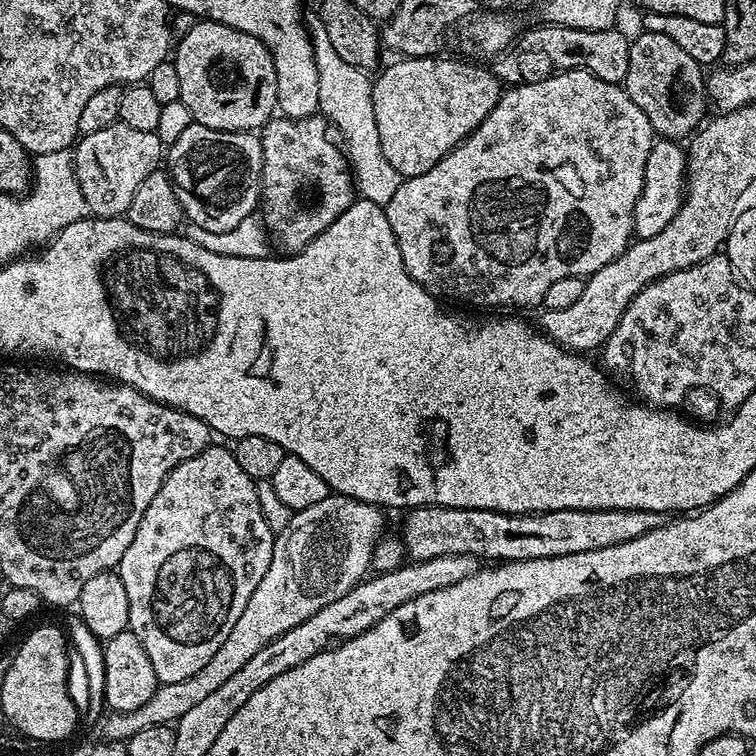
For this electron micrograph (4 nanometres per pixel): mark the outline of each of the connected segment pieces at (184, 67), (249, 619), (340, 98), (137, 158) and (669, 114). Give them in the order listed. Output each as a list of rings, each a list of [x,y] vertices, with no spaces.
[[[200,18],[189,33],[179,37],[174,63],[182,89],[180,100],[195,123],[210,126],[210,130],[256,132],[273,119],[277,111],[276,71],[272,53],[256,36]]]
[[[335,494],[322,498],[315,506],[306,506],[306,510],[293,512],[290,526],[275,533],[270,566],[266,566],[262,582],[258,582],[254,594],[250,594],[246,610],[242,610],[238,622],[234,622],[234,630],[230,630],[226,642],[218,646],[214,658],[210,658],[198,674],[190,674],[190,678],[182,678],[182,682],[160,684],[146,706],[134,711],[111,711],[104,724],[105,735],[125,741],[149,726],[175,723],[196,703],[214,694],[214,690],[252,655],[258,654],[262,646],[274,642],[274,638],[286,634],[286,630],[294,630],[298,622],[306,622],[306,618],[318,614],[322,606],[330,606],[330,602],[338,602],[338,598],[350,594],[350,590],[369,575],[368,567],[384,528],[384,516],[374,504]]]
[[[318,16],[309,19],[308,29],[319,72],[319,111],[335,129],[337,127],[340,130],[343,138],[341,141],[354,173],[357,193],[365,200],[385,206],[394,198],[394,193],[404,178],[390,165],[386,154],[382,152],[374,113],[371,77],[365,69],[352,66],[350,62],[345,62],[339,57],[327,36],[325,24]]]
[[[119,122],[106,126],[106,130],[94,130],[85,132],[75,141],[74,163],[78,186],[82,186],[82,198],[86,198],[86,206],[92,216],[119,216],[123,217],[128,211],[130,201],[134,199],[134,193],[138,186],[151,172],[157,171],[162,164],[162,145],[155,132],[146,130],[133,130]]]
[[[641,31],[639,35],[637,40],[633,39],[628,45],[630,66],[626,66],[626,78],[622,81],[624,91],[634,98],[634,102],[638,102],[642,114],[650,118],[650,126],[657,137],[691,137],[705,119],[705,69],[694,62],[694,58],[690,58],[682,46],[666,38],[666,34]]]

